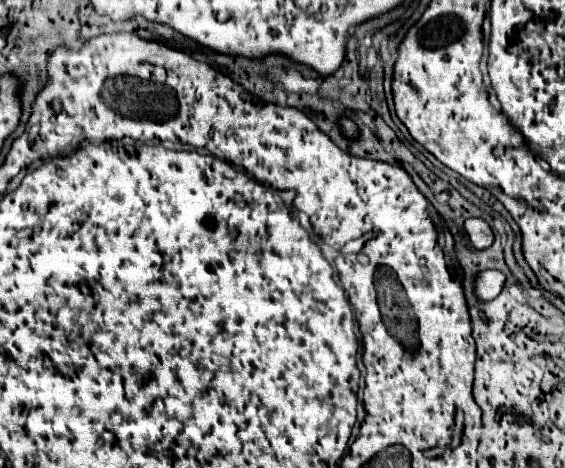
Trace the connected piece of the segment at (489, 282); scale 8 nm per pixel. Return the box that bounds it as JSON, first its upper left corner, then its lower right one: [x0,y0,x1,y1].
[473,270,505,302]

